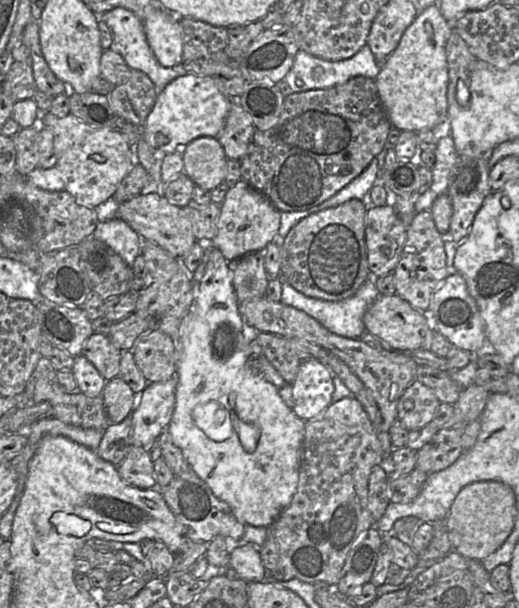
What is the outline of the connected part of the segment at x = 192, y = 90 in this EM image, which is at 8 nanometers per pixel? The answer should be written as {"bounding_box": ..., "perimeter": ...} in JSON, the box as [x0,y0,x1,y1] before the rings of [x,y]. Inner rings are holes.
{"bounding_box":[142,72,231,184],"perimeter":[[[181,72],[158,91],[145,121],[142,138],[158,154],[165,154],[161,166],[162,184],[184,171],[183,148],[186,144],[201,136],[218,136],[225,125],[230,103],[231,100],[220,91],[213,76]]]}

